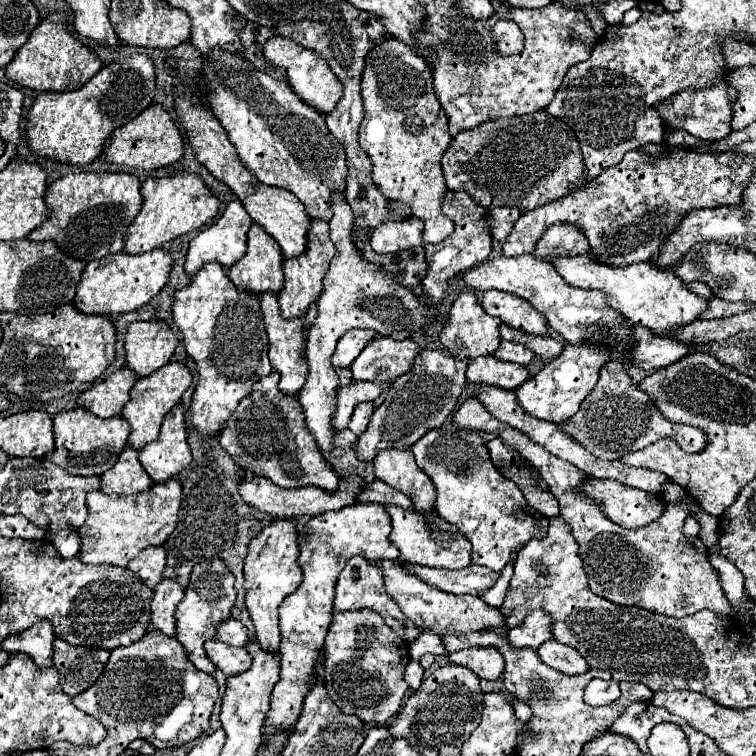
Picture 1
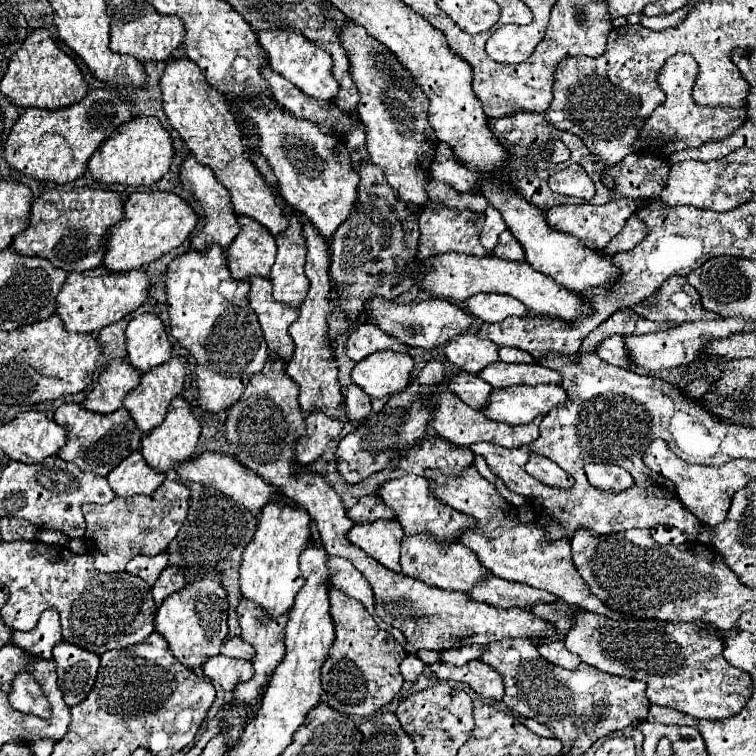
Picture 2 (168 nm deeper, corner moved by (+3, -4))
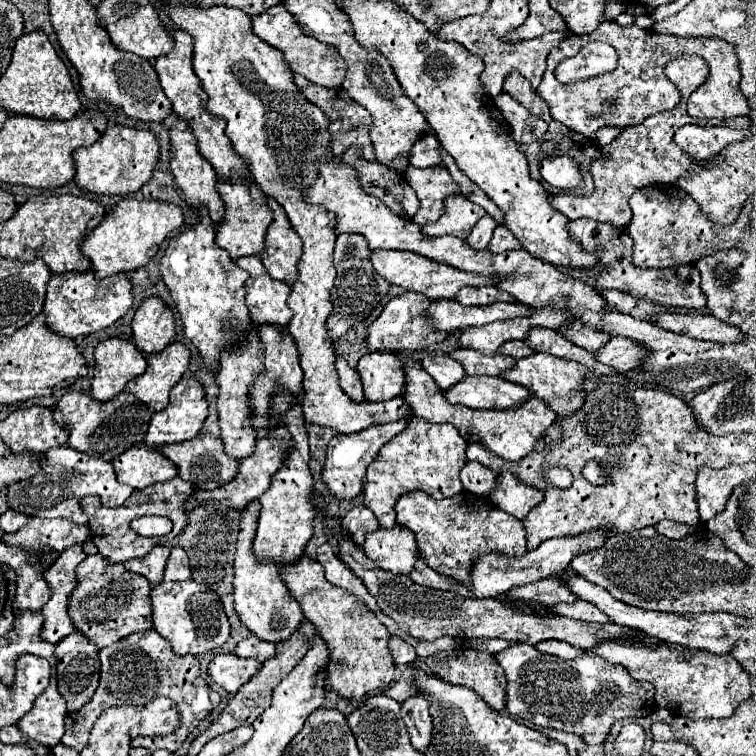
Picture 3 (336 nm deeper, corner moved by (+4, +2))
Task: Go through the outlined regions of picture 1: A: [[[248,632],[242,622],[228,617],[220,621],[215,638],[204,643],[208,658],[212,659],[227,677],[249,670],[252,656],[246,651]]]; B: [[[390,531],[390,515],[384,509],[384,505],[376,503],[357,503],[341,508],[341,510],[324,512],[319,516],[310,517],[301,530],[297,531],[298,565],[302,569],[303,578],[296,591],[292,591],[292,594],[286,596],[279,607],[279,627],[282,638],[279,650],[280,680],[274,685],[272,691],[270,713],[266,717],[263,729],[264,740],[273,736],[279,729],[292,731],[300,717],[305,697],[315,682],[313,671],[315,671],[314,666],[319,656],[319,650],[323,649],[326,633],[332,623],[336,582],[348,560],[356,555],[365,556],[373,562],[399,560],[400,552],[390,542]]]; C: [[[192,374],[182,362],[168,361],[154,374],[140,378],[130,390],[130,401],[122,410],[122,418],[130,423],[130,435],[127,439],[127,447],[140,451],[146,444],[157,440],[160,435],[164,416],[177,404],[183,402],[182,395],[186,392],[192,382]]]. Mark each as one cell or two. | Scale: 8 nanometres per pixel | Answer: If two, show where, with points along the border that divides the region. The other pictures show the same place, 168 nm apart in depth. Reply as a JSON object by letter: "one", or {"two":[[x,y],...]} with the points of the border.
{"A":{"two":[[214,638],[231,645],[244,647]]},"B":"one","C":"one"}

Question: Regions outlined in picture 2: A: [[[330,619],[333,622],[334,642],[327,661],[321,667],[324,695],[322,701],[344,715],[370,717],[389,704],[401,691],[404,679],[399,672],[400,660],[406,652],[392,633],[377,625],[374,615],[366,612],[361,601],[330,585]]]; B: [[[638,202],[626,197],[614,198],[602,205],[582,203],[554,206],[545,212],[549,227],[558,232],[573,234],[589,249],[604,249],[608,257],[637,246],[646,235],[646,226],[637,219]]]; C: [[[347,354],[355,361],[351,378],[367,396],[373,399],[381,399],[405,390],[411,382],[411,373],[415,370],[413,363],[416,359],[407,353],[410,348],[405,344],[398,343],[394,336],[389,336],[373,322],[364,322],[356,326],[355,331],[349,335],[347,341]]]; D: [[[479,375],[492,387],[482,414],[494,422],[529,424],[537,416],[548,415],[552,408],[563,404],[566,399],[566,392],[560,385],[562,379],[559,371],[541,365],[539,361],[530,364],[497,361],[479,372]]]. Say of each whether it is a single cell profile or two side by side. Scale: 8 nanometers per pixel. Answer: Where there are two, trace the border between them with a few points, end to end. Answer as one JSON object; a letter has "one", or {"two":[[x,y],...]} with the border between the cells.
{"A":"one","B":{"two":[[635,213],[626,220],[623,227],[603,248]]},"C":{"two":[[406,353],[385,349],[370,353],[356,362]]},"D":{"two":[[559,385],[557,383],[538,383],[536,385],[513,384],[492,388]]}}

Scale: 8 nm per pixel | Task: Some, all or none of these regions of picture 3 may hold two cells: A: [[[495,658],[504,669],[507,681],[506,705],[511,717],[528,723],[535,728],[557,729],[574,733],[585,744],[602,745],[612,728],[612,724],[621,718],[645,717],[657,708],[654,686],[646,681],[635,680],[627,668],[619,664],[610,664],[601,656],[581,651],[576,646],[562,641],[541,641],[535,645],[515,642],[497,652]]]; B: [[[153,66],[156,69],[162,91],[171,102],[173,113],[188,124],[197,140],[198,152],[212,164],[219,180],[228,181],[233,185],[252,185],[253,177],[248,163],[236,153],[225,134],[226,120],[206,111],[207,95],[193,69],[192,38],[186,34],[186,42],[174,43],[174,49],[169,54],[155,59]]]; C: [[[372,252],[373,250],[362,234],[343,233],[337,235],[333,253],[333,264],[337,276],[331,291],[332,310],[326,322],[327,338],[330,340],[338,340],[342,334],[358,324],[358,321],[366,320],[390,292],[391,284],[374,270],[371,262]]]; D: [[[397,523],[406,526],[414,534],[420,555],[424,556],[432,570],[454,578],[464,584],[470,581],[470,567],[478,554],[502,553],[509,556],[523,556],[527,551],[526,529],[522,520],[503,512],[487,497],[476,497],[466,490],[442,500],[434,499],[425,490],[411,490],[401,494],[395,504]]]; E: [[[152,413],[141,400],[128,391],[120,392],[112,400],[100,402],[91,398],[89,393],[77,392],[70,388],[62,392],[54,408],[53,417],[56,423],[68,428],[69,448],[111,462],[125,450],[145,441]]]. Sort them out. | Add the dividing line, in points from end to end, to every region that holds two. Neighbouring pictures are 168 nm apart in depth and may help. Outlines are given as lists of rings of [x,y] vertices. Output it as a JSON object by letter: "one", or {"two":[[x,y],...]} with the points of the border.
{"A":{"two":[[535,645],[541,652],[556,655],[563,659],[571,659],[581,653]]},"B":"one","C":"one","D":"one","E":"one"}

